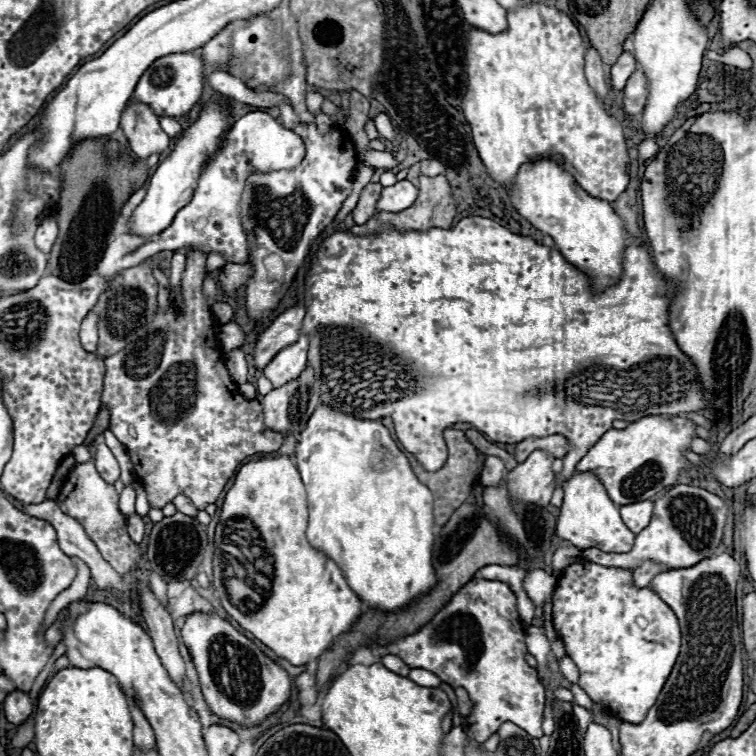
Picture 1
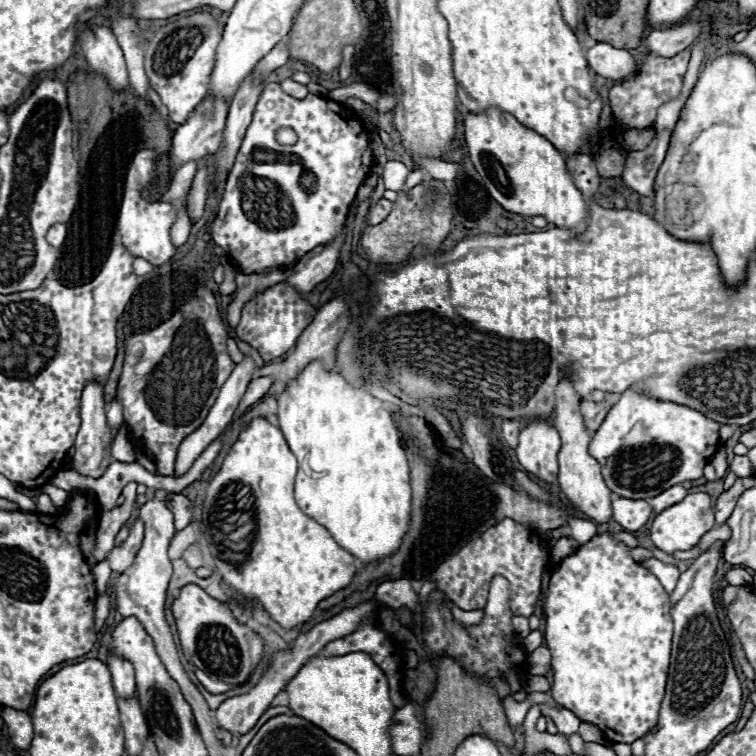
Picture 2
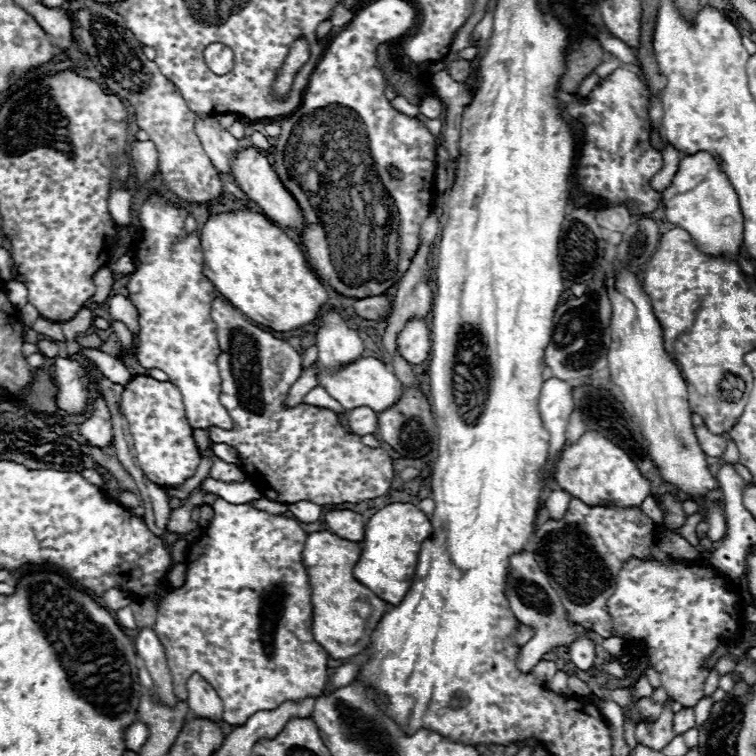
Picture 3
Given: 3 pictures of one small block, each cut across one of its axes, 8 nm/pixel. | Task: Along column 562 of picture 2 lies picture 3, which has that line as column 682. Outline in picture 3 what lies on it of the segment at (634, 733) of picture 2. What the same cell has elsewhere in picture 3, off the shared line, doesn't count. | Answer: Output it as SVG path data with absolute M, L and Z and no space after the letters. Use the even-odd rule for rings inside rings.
M672 556L666 564L640 558L626 560L606 608L614 620L614 636L628 644L640 644L646 664L660 674L670 698L684 708L696 706L704 698L704 682L710 674L704 662L714 654L722 636L732 642L742 630L740 600L732 582L712 566L704 568L700 562Z

